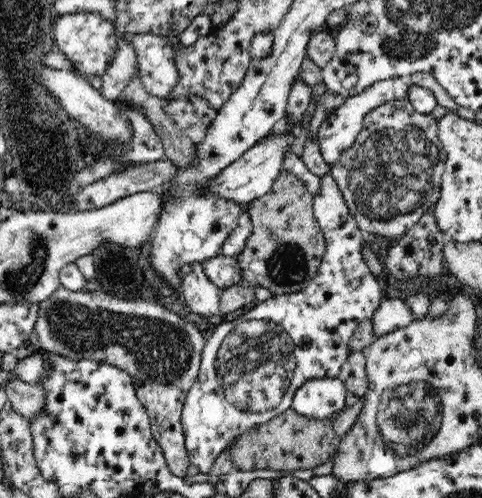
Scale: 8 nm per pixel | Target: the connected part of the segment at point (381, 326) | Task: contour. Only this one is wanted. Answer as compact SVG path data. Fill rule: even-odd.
M393 298L385 299L380 306L376 308L372 316L372 325L374 325L374 338L381 334L408 326L416 320L418 316L408 307L406 299Z

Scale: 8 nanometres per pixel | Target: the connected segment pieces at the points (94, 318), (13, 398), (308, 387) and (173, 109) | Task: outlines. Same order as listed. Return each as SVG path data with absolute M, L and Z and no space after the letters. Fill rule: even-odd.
M62 285L37 305L38 318L31 334L32 343L36 348L59 354L72 361L100 361L125 370L132 377L140 404L146 409L153 437L160 445L170 474L184 477L190 459L185 449L180 419L187 392L199 377L201 354L205 345L200 331L186 319L180 319L176 313L168 312L158 304L146 300L124 302L122 298L114 298L107 290L74 292Z
M20 379L6 383L6 394L11 402L11 410L32 422L44 414L48 402L48 389L40 383L27 383Z
M313 378L297 388L292 408L305 417L334 417L345 406L347 388L338 378Z
M184 96L180 100L164 99L164 109L178 124L182 133L194 141L194 144L204 139L217 115L217 111L210 108L205 100L195 96Z

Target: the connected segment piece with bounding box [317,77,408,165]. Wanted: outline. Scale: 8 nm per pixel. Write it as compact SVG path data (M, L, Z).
M391 78L388 80L382 80L368 86L364 92L357 94L353 97L347 97L344 99L344 102L340 104L337 108L330 111L327 114L326 119L322 122L320 130L318 132L317 142L321 148L321 155L324 157L324 160L329 165L334 165L344 151L348 150L358 136L360 135L360 130L364 129L363 121L368 113L371 113L376 106L383 105L384 102L404 99L407 96L408 81L405 78Z

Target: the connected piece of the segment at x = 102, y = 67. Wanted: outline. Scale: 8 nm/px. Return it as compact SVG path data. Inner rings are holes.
M83 10L74 14L57 16L53 28L55 52L68 59L74 73L85 78L89 83L92 78L104 76L104 72L111 66L119 48L114 23L110 23L100 14Z

